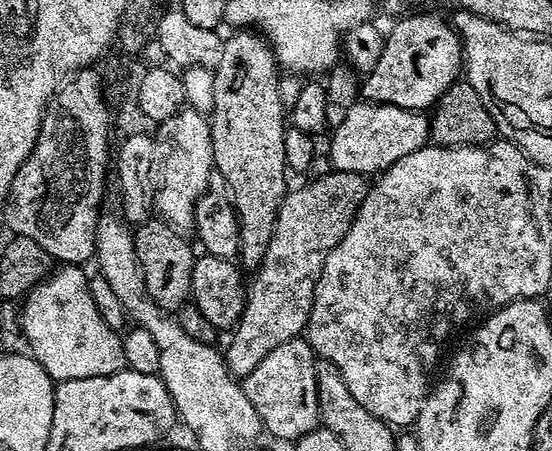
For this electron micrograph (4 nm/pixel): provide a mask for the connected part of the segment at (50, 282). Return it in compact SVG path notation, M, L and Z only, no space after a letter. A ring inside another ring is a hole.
M68 263L34 286L31 293L22 301L22 337L28 340L27 348L36 362L59 383L70 379L90 379L91 377L109 377L125 368L124 342L121 334L115 333L104 322L96 301L92 298L92 289L88 286L88 277L83 268Z

